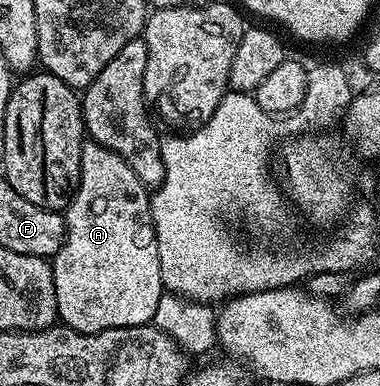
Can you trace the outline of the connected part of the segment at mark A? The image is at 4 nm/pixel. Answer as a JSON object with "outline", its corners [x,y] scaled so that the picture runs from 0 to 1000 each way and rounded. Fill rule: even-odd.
{"outline":[[[221,368],[208,415],[213,417],[208,477],[197,484],[187,523],[171,539],[176,611],[166,617],[161,645],[139,663],[139,679],[134,681],[145,746],[150,749],[155,826],[195,858],[211,858],[226,868],[250,868],[258,858],[297,852],[300,847],[371,847],[395,839],[413,811],[413,780],[424,780],[434,756],[424,728],[424,687],[413,679],[413,614],[408,611],[408,585],[397,570],[397,505],[389,487],[376,482],[376,472],[361,459],[361,448],[350,448],[350,438],[339,438],[339,427],[318,404],[276,386],[263,370]]]}

